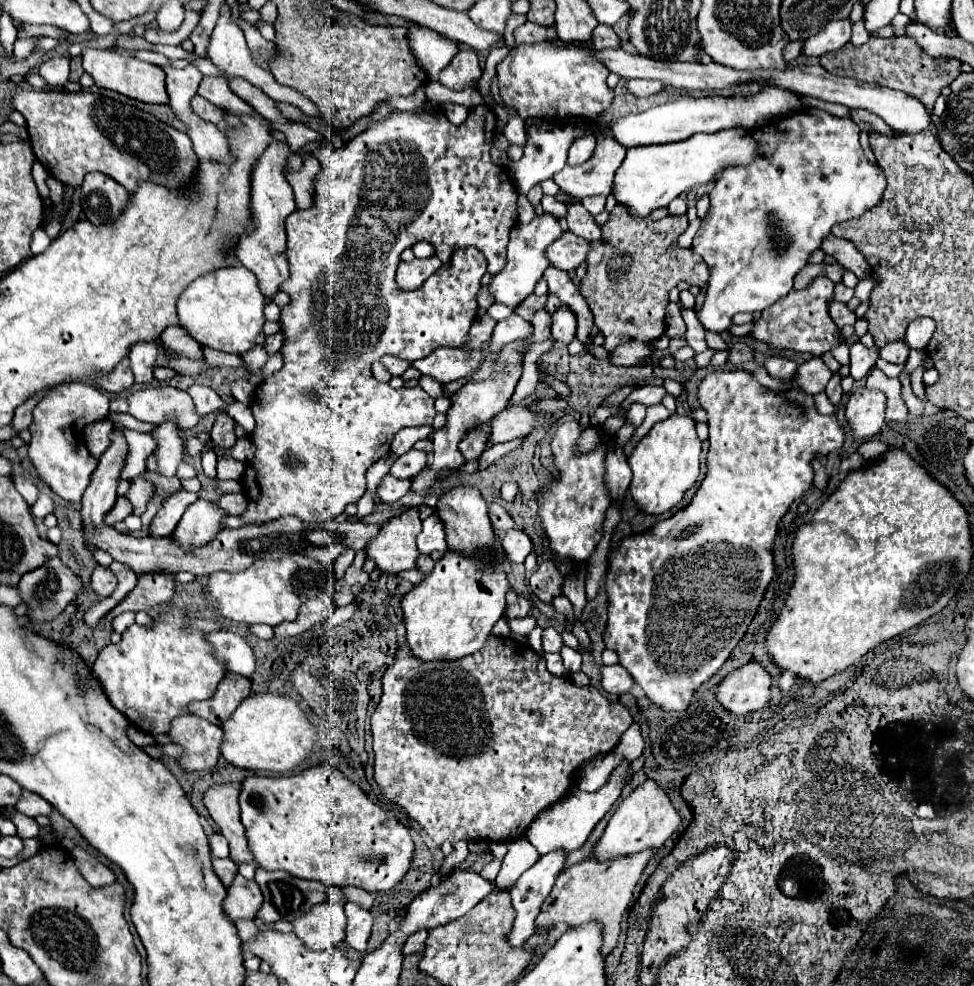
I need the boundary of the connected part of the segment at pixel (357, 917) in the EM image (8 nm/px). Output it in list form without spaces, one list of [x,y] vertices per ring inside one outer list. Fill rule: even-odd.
[[[347,902],[343,906],[345,916],[347,916],[347,928],[345,928],[345,942],[359,952],[365,952],[367,948],[367,940],[371,934],[371,926],[373,926],[373,916],[369,910],[359,908],[353,902]]]

